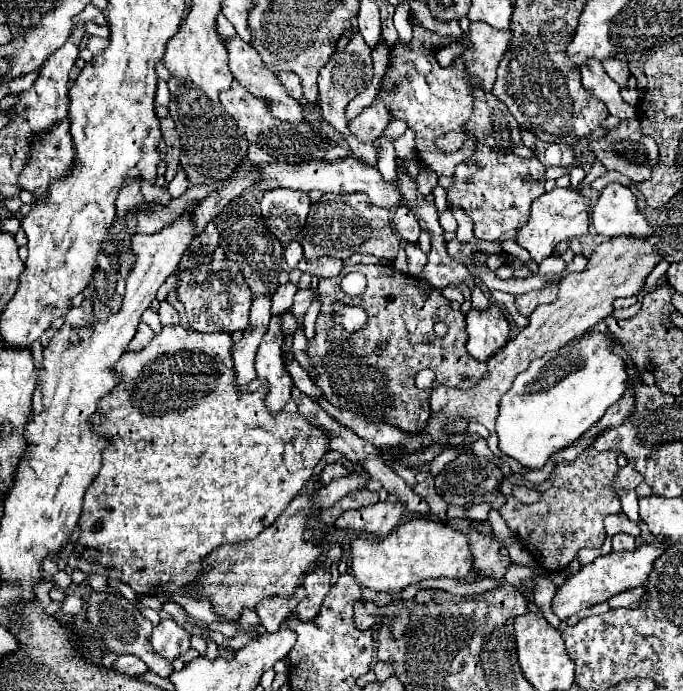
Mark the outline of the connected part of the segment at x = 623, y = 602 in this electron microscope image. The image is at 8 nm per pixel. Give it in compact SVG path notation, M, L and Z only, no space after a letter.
M645 586L637 587L635 591L623 591L623 595L615 595L609 605L611 605L611 609L617 609L617 607L635 609L635 607L639 607L645 593L647 593L647 587Z

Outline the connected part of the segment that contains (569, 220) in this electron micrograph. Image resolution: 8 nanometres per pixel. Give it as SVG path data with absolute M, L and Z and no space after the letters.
M555 187L553 191L541 195L539 199L535 199L535 203L531 203L531 213L529 213L529 221L517 229L517 245L521 245L523 249L529 251L531 259L535 263L541 263L545 257L551 257L555 253L555 247L561 241L571 241L577 237L583 237L587 233L589 227L589 207L591 207L591 199L581 195L575 189L559 189Z

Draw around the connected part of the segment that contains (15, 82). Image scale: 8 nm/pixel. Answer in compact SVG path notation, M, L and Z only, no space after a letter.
M36 70L19 76L19 79L11 79L11 83L9 83L11 91L13 91L13 93L23 93L23 91L28 91L31 88L31 83L36 81L38 74L39 70Z

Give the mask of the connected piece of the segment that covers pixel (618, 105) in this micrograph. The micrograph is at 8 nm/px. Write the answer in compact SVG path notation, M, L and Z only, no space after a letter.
M590 59L580 67L581 83L585 89L593 91L609 109L611 115L619 119L637 117L637 107L623 101L619 85L609 79L599 60Z

